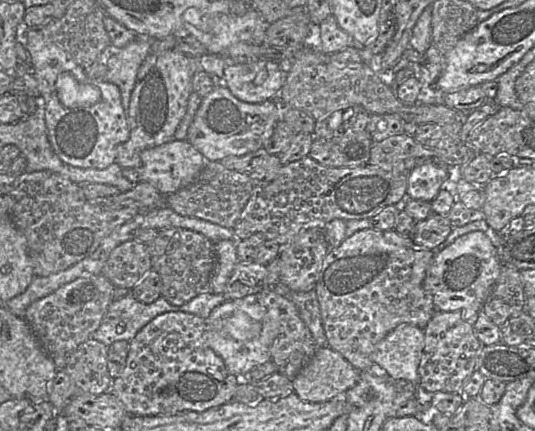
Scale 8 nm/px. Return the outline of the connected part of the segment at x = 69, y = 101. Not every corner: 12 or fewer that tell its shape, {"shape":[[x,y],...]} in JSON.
{"shape":[[69,73],[59,75],[60,101],[68,108],[93,105],[99,88]]}

